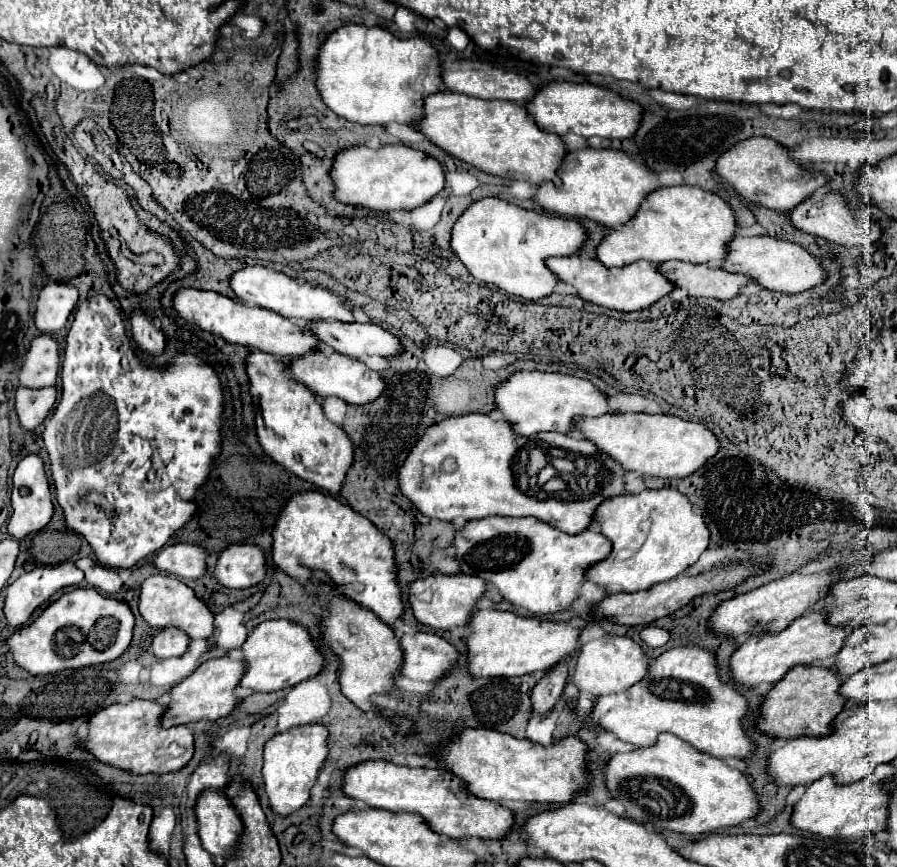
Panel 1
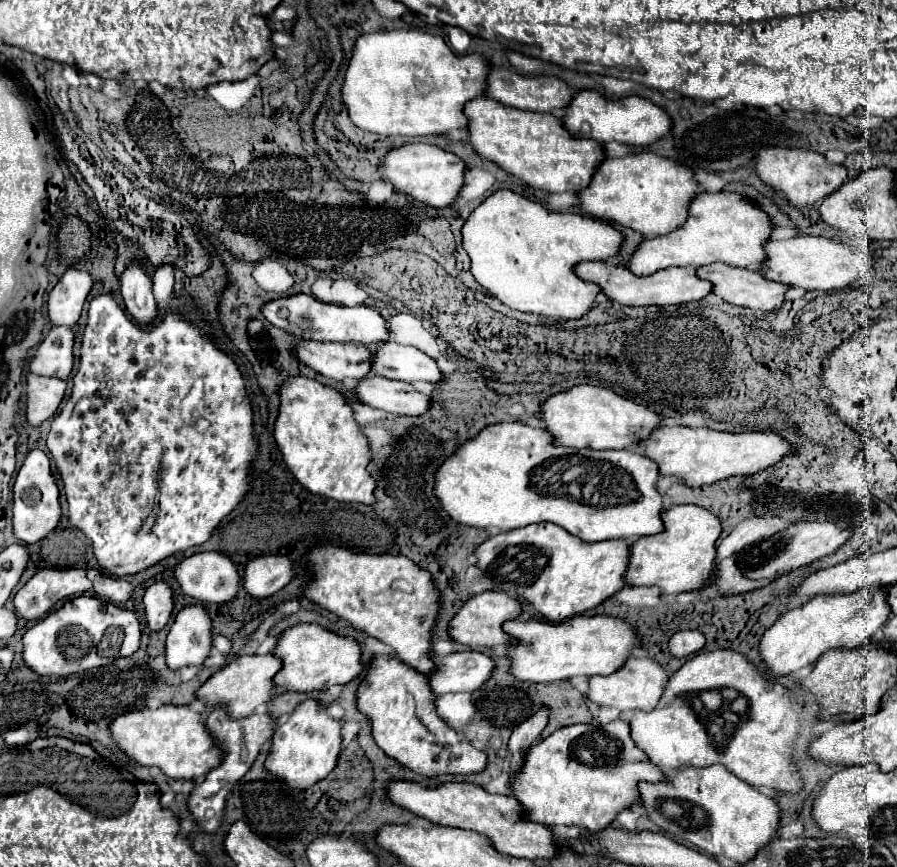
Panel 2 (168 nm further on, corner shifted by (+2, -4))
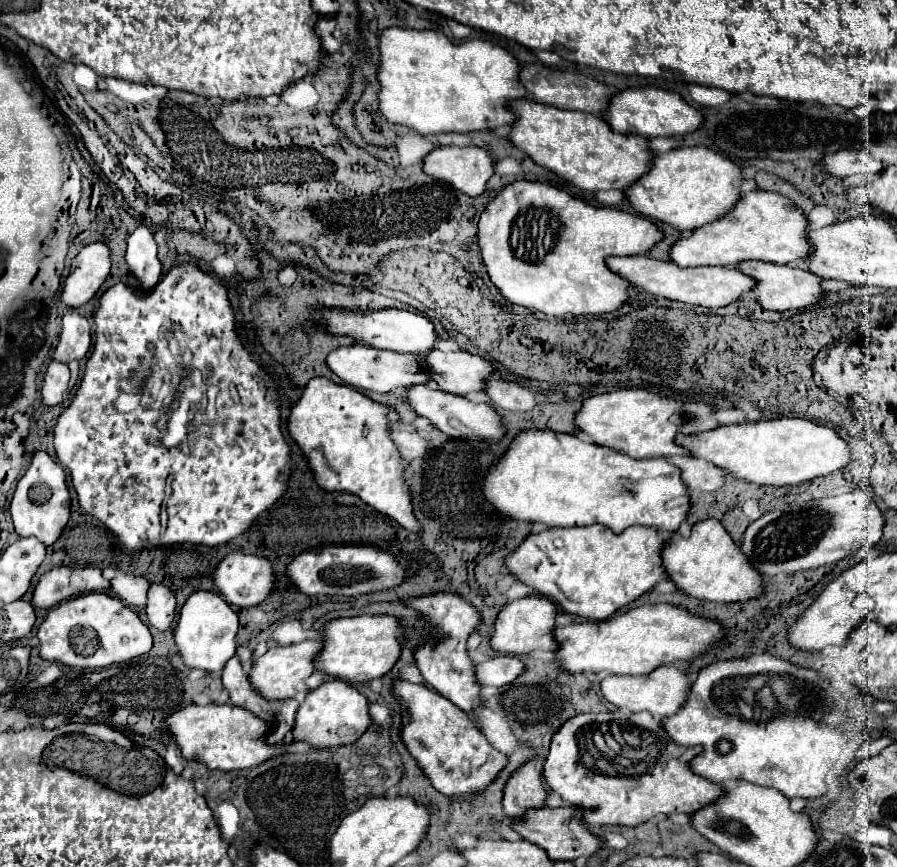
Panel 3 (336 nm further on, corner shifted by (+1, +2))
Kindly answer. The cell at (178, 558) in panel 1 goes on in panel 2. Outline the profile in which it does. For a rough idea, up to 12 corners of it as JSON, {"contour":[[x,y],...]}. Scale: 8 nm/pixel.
{"contour":[[215,551],[175,567],[183,593],[201,603],[231,603],[237,563]]}

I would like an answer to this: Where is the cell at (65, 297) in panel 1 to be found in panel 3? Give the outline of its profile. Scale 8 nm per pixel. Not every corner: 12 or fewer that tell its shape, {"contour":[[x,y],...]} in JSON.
{"contour":[[86,245],[60,299],[88,303],[110,273],[110,249]]}

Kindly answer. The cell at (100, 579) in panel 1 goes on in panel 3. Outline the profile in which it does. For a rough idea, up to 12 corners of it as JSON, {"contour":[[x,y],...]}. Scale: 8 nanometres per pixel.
{"contour":[[106,567],[102,575],[128,607],[144,607],[146,577]]}

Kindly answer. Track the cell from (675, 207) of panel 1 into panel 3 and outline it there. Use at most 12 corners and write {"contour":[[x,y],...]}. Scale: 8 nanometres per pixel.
{"contour":[[772,191],[742,193],[670,247],[678,267],[810,253],[808,221]]}

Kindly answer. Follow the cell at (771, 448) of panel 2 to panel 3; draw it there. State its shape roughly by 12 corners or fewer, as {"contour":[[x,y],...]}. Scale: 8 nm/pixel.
{"contour":[[808,419],[676,435],[692,457],[756,485],[798,485],[850,463]]}

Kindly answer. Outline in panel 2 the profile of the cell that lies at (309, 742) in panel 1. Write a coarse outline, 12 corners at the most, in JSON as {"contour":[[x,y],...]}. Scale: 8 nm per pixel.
{"contour":[[305,699],[273,735],[267,769],[289,787],[327,777],[341,721]]}

